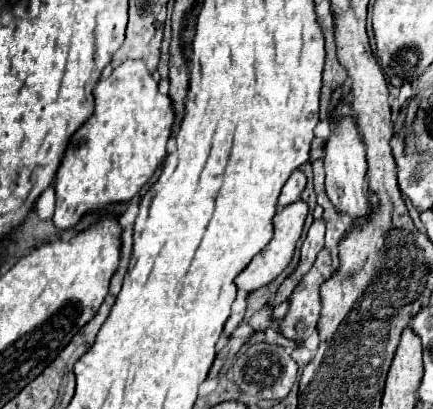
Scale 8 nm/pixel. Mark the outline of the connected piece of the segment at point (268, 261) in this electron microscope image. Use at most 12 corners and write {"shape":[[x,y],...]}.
{"shape":[[297,200],[273,218],[275,236],[235,278],[253,292],[291,262],[309,204]]}

